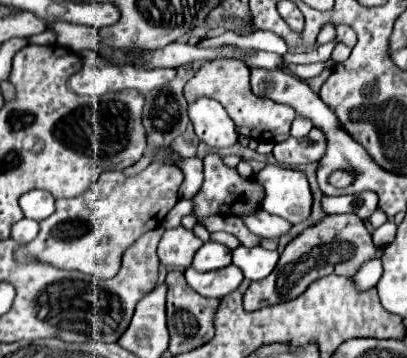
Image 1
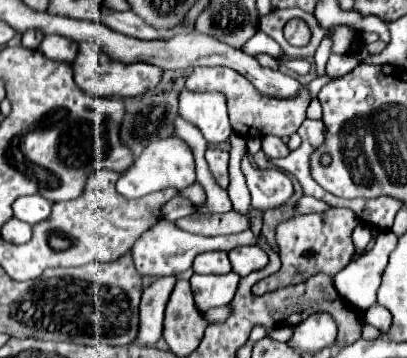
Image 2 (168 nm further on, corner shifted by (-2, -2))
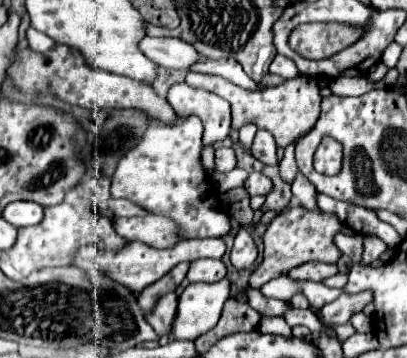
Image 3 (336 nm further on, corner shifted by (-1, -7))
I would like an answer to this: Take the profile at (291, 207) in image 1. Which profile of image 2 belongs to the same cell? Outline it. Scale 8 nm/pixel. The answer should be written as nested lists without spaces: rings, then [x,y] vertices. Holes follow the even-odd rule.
[[[246,154],[241,161],[241,169],[251,192],[251,208],[267,212],[285,206],[293,196],[293,184],[285,172],[279,168],[253,168]]]

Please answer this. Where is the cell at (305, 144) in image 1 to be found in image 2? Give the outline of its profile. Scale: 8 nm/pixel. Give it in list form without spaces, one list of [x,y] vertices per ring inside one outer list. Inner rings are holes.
[[[267,136],[267,138],[263,138],[263,152],[265,152],[269,158],[283,158],[283,156],[287,156],[291,150],[289,150],[289,146],[287,146],[281,138],[277,138],[277,136]]]

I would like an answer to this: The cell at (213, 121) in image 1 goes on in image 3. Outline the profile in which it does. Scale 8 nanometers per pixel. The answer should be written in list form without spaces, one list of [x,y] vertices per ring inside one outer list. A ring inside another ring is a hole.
[[[186,83],[172,85],[166,101],[172,105],[176,115],[196,115],[204,125],[204,145],[214,145],[230,133],[230,103],[222,97],[188,87]]]

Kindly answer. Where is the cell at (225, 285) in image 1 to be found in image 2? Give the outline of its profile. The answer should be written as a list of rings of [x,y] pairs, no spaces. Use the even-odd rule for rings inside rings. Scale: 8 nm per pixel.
[[[193,274],[191,276],[191,290],[195,296],[195,304],[201,312],[207,312],[215,306],[227,306],[235,296],[239,284],[239,274]]]

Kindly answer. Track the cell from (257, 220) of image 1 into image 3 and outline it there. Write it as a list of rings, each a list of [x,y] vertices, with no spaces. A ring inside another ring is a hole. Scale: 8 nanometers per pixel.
[[[144,215],[144,217],[126,217],[116,219],[114,229],[126,241],[142,241],[150,247],[174,247],[178,239],[174,239],[174,223],[170,219],[162,219],[158,215]]]

